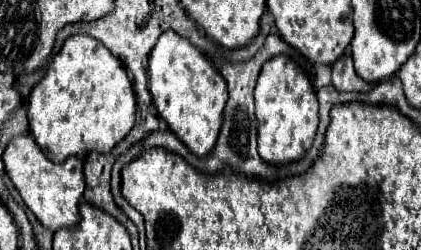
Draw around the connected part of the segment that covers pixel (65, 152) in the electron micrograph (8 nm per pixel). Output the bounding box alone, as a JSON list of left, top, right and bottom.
[29,34,135,162]

